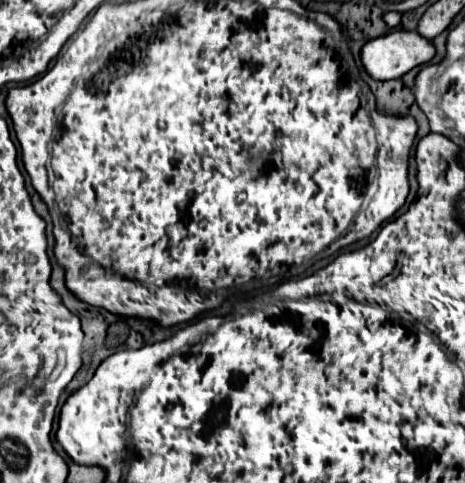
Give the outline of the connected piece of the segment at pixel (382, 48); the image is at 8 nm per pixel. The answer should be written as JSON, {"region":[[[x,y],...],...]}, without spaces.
{"region":[[[394,29],[388,35],[382,35],[378,39],[372,39],[364,45],[362,49],[362,63],[366,71],[378,79],[378,81],[388,81],[388,79],[398,79],[404,73],[408,73],[412,67],[428,63],[436,55],[436,49],[430,39],[418,35],[416,31],[404,31],[404,29]]]}

